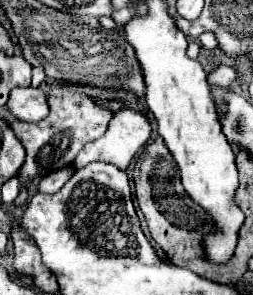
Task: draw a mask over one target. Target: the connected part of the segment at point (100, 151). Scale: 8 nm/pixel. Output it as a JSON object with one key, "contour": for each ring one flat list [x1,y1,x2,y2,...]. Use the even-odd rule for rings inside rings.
{"contour":[[122,108,112,116,104,136,88,142,80,150,80,154,72,162,72,168,82,168,88,162,100,160,126,170,134,154,150,140,150,134,152,126,146,116,136,110]]}

